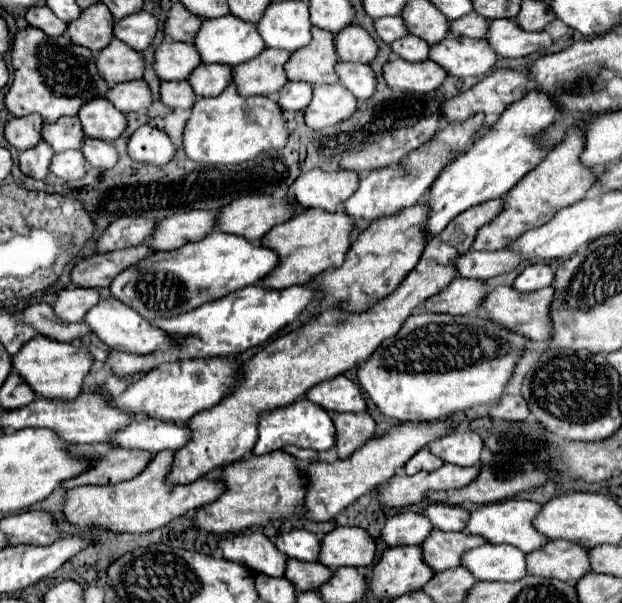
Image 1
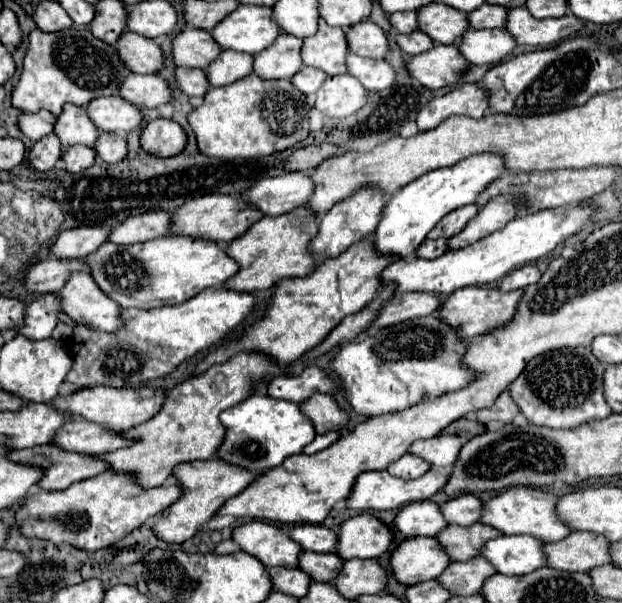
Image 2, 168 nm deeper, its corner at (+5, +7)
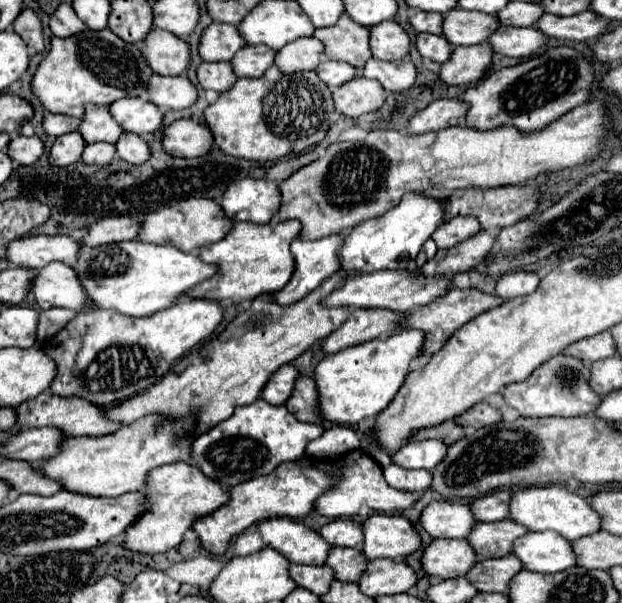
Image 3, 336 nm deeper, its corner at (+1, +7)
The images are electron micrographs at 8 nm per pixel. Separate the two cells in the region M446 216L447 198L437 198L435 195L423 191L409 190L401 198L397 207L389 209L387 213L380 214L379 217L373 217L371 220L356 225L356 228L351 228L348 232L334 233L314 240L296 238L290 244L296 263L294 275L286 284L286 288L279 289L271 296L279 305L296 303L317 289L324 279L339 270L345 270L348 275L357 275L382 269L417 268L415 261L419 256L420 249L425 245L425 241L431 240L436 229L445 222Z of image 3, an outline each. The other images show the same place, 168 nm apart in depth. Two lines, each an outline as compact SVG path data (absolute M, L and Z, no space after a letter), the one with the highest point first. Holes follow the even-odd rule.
M409 190L398 206L351 228L340 251L341 270L348 275L382 269L417 268L415 261L425 241L431 240L447 216L447 198L437 198L419 190Z
M348 232L334 233L333 235L327 235L321 239L301 239L296 238L290 244L290 249L295 259L295 271L289 283L286 284L286 288L279 289L276 293L271 294L274 301L279 305L290 305L301 301L304 297L309 295L314 289L317 289L324 279L330 277L341 270L340 251L344 245L345 238Z

